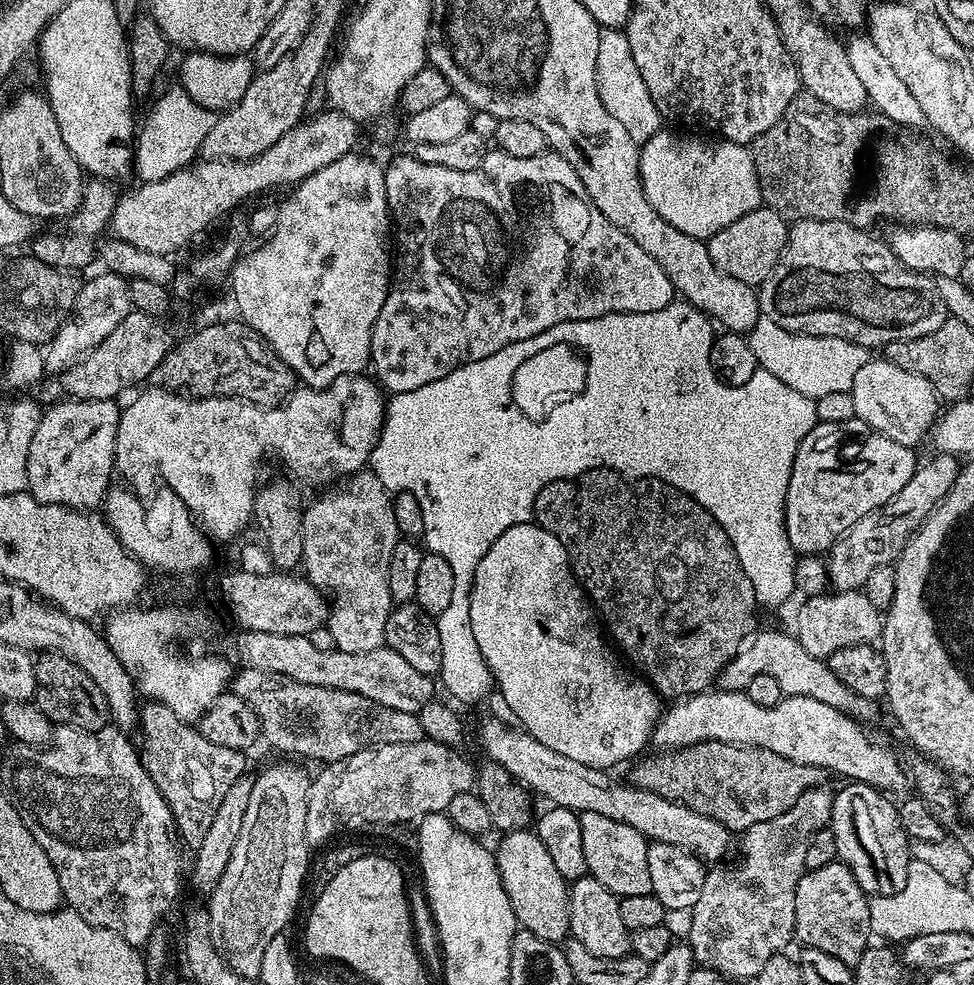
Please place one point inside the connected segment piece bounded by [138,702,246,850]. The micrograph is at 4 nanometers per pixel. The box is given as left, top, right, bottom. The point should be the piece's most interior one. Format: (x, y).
(192, 775)

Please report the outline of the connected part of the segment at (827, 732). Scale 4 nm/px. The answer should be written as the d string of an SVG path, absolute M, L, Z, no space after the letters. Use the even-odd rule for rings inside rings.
M705 690L673 704L676 705L661 715L652 732L651 743L657 744L657 749L689 748L703 740L747 744L774 750L774 754L782 754L782 758L790 758L790 762L806 764L810 768L829 768L830 771L845 776L845 781L868 784L885 794L900 792L904 787L909 787L909 773L886 745L871 740L864 733L863 723L853 720L844 712L834 710L834 706L826 702L818 702L818 698L785 696L783 700L767 708L750 702L744 691Z

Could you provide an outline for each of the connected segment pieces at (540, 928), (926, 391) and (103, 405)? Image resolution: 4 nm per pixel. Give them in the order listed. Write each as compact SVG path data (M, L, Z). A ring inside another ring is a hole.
M535 831L510 832L499 838L500 845L494 848L496 869L510 898L517 925L525 932L538 934L538 938L559 945L569 935L569 881L564 880L562 874L558 874L546 846L542 846L542 838L538 838Z
M870 358L862 370L858 370L858 375L854 378L852 387L852 397L854 398L854 410L856 419L866 421L871 428L886 434L894 442L902 442L909 446L916 446L920 439L927 437L936 423L937 417L942 412L942 401L936 395L930 382L918 374L910 374L910 370L902 370L902 366L894 366L894 362L883 358Z
M61 398L49 403L40 413L40 425L34 430L34 438L30 438L30 452L26 454L26 478L28 479L27 491L39 504L57 504L63 508L77 508L79 512L96 510L103 505L104 495L110 487L108 475L113 475L116 462L116 435L120 421L121 405L116 400L74 400Z

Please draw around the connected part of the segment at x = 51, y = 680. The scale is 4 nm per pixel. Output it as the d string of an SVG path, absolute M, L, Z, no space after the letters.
M45 652L36 660L34 703L56 726L77 728L83 732L97 732L109 727L110 724L106 698L98 682L94 682L94 678L86 674L86 670L70 662L70 658L66 658L61 652Z

